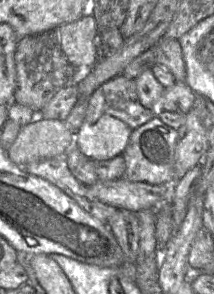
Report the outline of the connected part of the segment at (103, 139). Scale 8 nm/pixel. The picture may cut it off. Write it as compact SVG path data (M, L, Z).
M104 115L94 123L84 121L75 134L74 145L95 161L110 160L123 153L132 131L121 120Z

